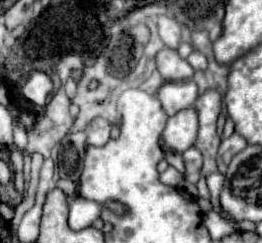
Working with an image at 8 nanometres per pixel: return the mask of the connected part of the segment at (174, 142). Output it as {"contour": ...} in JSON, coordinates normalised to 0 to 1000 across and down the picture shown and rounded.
{"contour":[[[740,436],[687,453],[656,486],[641,486],[641,510],[626,527],[626,601],[656,609],[664,634],[634,642],[634,658],[687,716],[702,716],[695,626],[748,584],[748,551],[756,551],[756,469],[748,469]]]}

